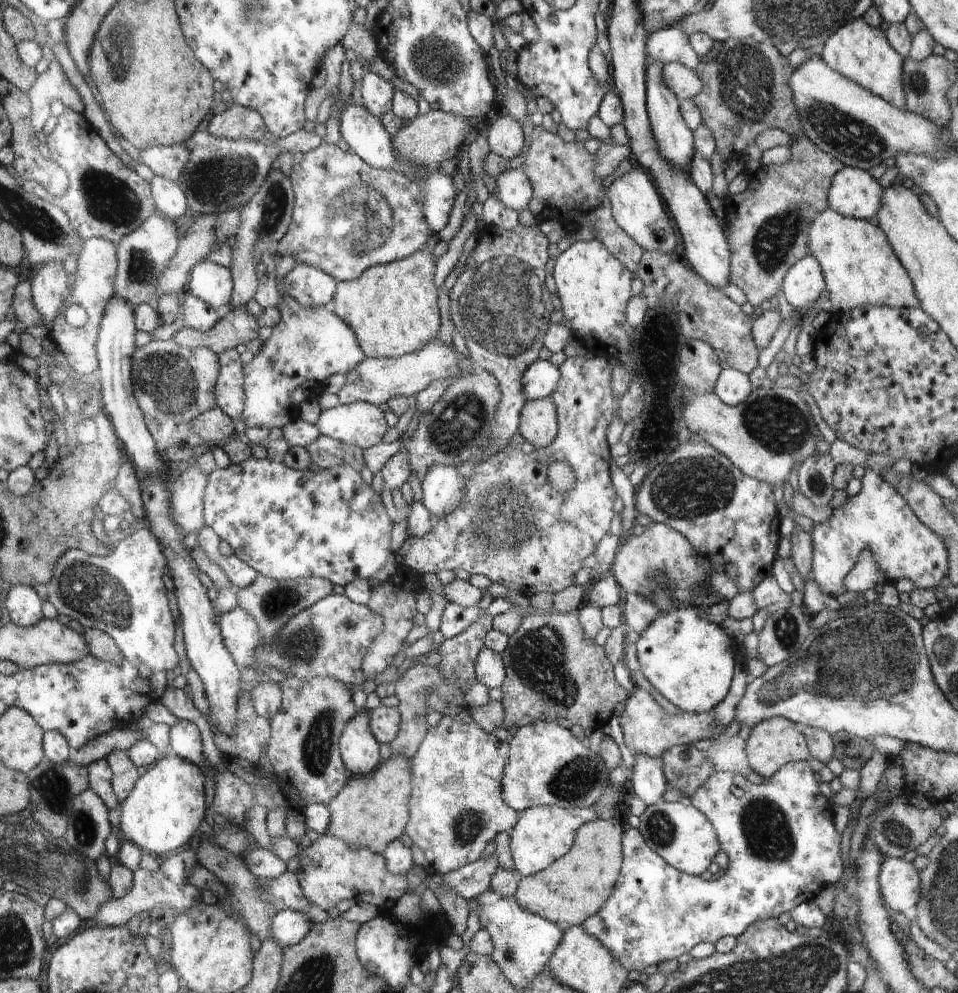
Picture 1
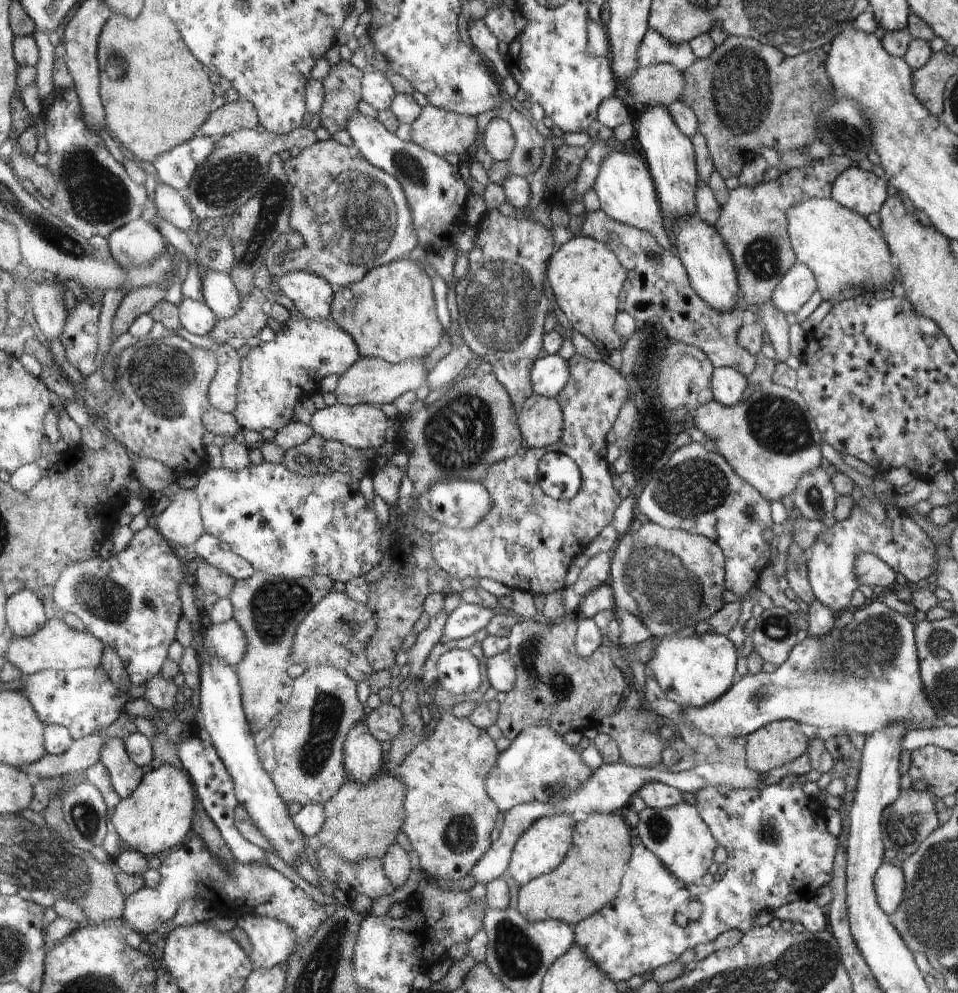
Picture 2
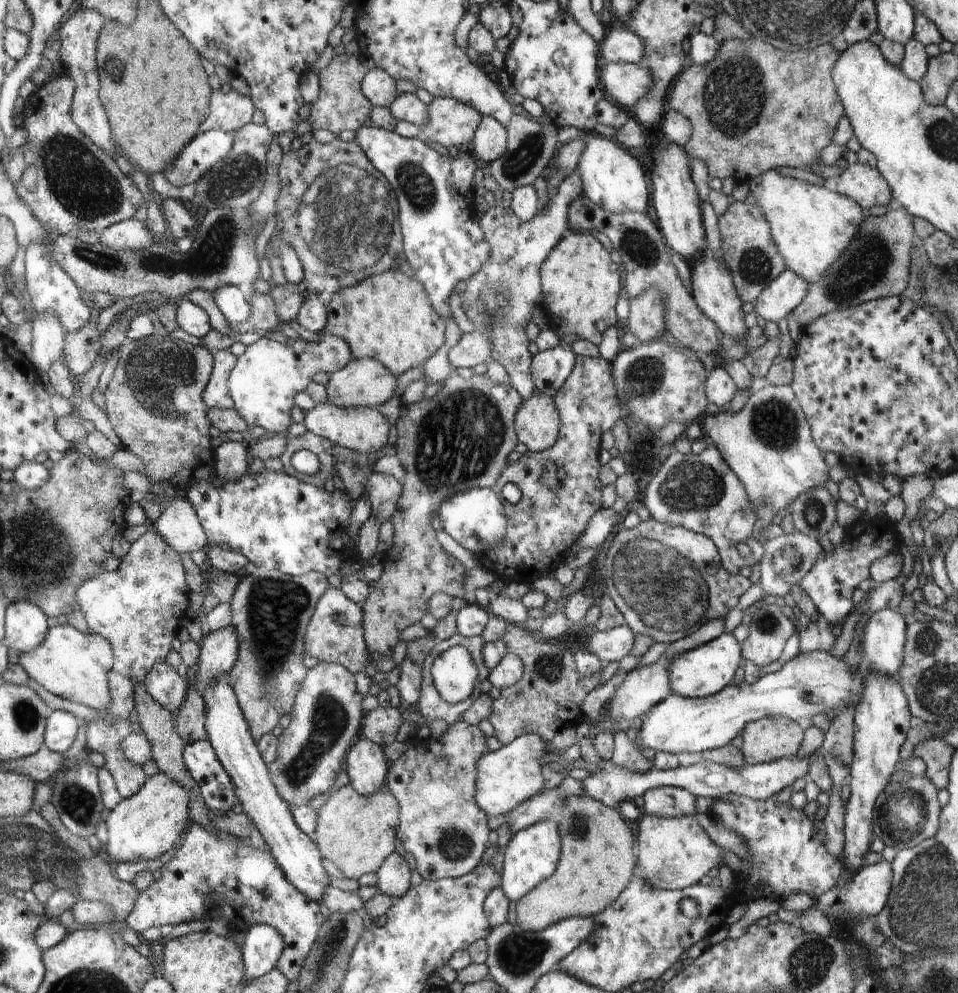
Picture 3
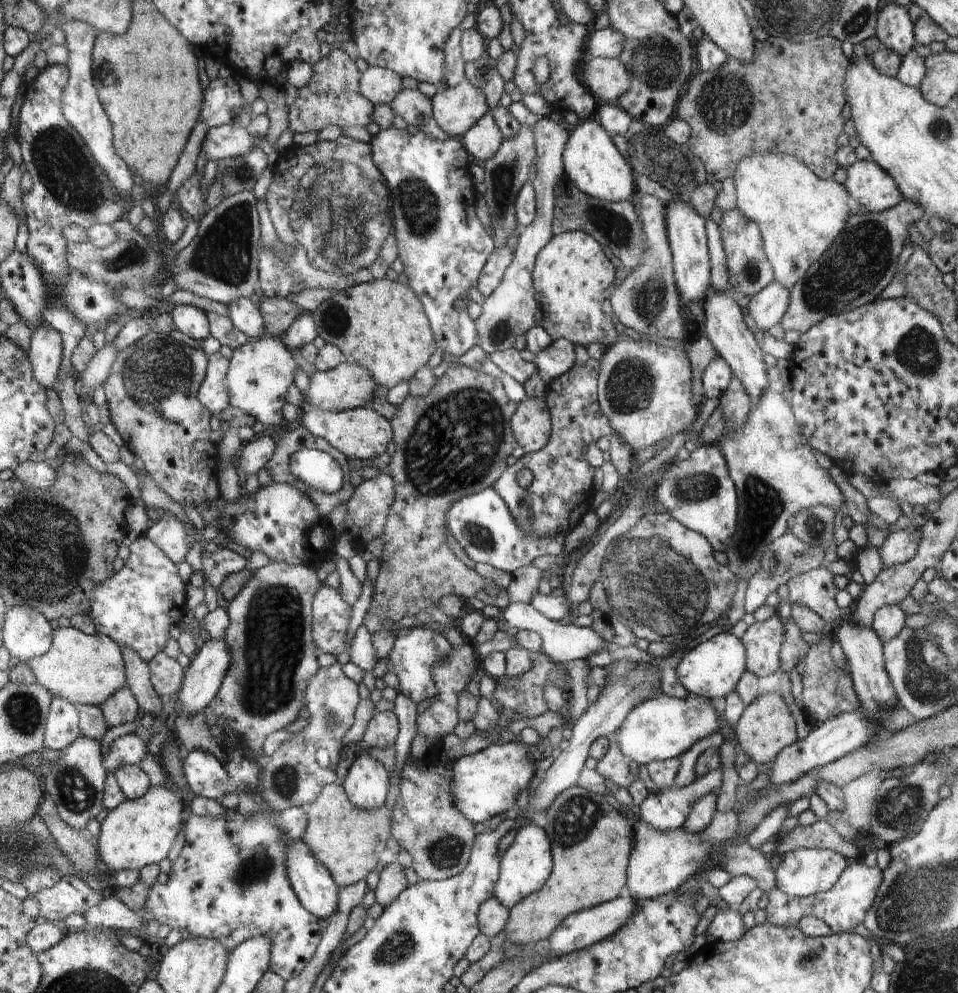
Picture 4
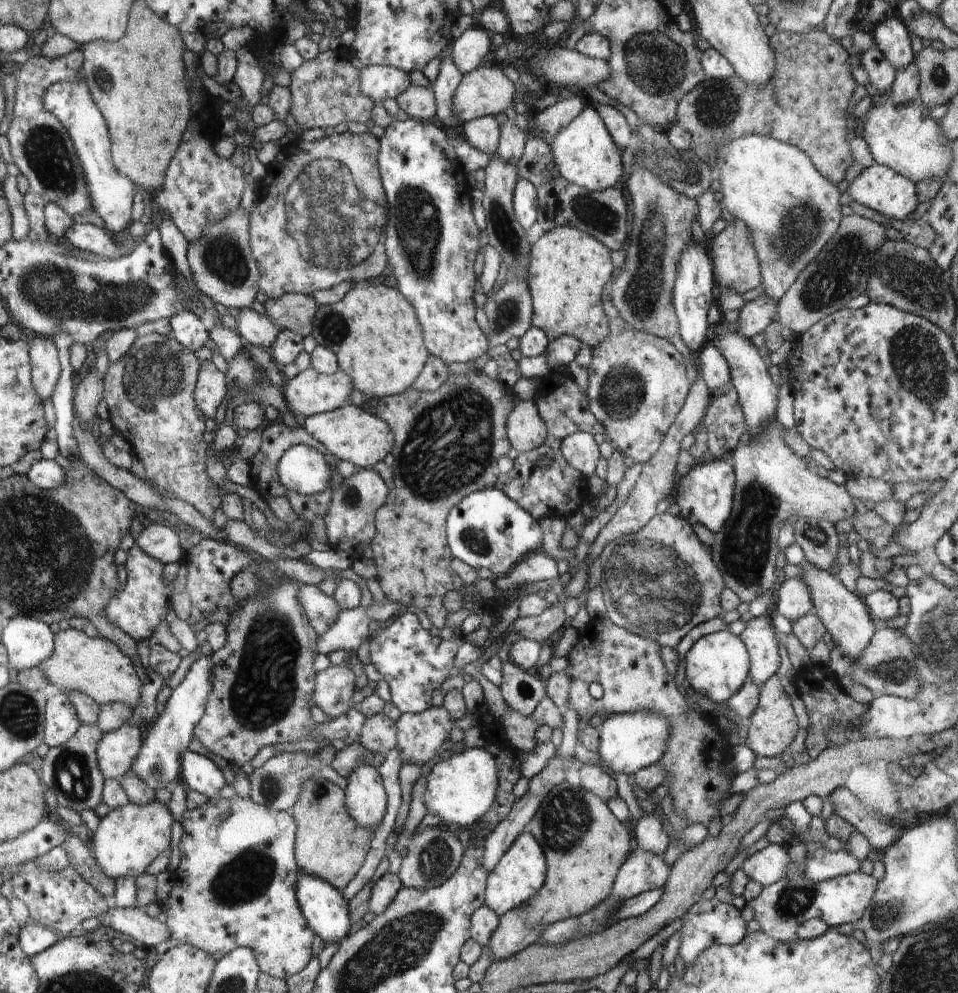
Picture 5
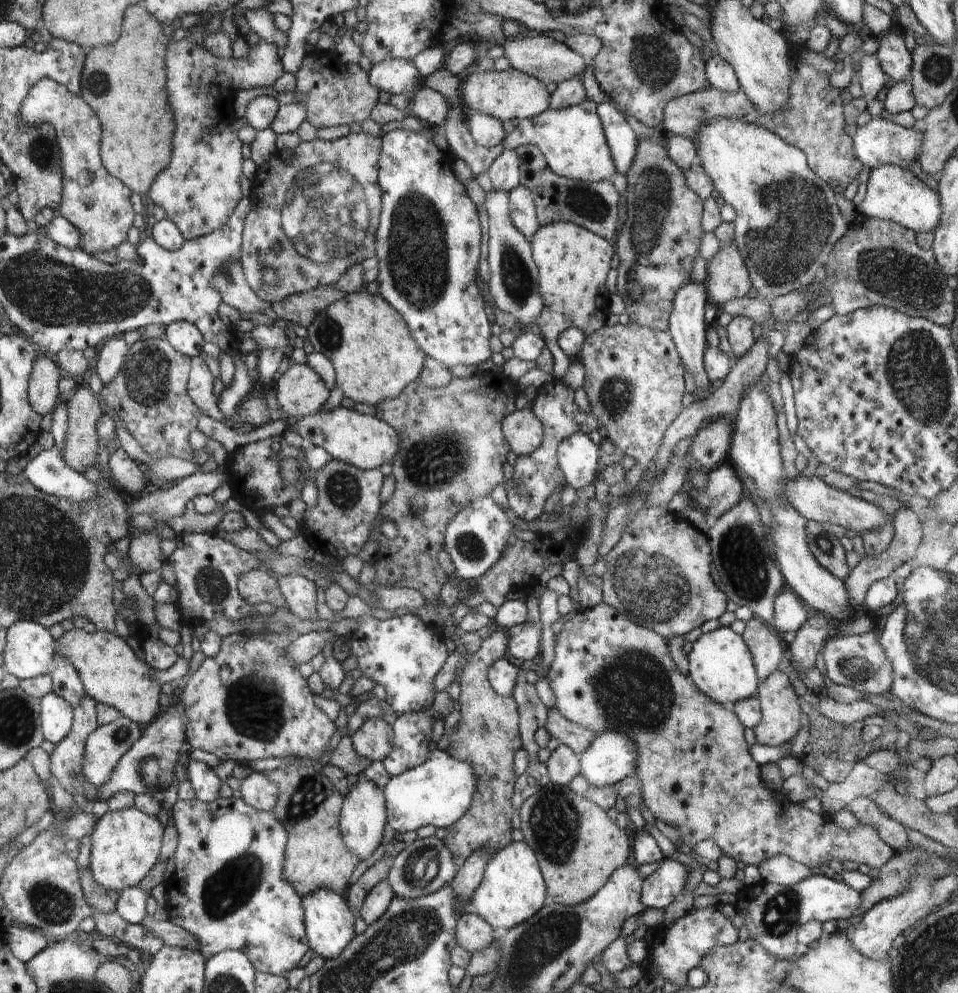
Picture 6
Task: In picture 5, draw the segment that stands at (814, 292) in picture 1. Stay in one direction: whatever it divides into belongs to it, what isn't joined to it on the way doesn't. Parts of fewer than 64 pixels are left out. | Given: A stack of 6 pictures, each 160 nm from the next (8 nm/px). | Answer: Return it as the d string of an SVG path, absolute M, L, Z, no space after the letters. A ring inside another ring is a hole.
M764 293L756 300L746 303L739 311L734 330L746 340L752 340L757 334L764 333L766 327L778 317L776 302Z

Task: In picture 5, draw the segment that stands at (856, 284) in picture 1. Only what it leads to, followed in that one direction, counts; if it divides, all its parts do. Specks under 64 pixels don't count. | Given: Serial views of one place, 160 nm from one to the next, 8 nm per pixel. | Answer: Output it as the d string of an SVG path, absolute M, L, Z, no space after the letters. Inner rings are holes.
M740 136L722 146L716 152L716 168L722 191L720 206L726 208L734 219L746 224L752 246L758 256L760 266L760 286L768 298L776 304L786 290L794 284L796 278L806 266L821 254L822 248L837 232L841 219L841 206L838 186L812 165L811 159L796 146L779 142L772 136Z

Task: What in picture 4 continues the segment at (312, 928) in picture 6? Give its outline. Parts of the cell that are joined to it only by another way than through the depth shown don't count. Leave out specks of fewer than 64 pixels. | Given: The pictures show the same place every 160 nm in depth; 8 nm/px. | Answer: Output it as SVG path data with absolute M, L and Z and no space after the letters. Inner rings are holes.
M302 839L296 840L286 860L289 861L290 885L304 908L318 920L334 916L340 899L339 887L325 864L316 860L312 848Z

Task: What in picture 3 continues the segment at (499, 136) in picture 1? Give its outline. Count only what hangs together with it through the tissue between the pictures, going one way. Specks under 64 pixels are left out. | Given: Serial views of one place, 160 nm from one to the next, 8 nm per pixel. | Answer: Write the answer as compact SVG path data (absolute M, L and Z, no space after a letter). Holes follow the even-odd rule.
M486 116L474 136L474 144L471 145L469 153L490 164L505 156L507 148L508 130L500 121Z

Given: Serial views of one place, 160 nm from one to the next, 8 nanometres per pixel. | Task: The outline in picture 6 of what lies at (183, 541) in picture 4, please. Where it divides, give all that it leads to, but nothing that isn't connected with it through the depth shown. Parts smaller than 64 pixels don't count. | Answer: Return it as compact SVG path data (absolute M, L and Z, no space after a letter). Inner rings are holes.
M135 532L131 537L128 558L140 574L160 569L164 554L160 550L160 538L156 532Z

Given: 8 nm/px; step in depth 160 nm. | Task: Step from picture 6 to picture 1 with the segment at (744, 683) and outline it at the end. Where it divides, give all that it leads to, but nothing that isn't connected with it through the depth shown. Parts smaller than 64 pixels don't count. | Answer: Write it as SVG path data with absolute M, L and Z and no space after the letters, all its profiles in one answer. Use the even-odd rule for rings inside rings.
M678 606L662 612L642 632L636 650L644 678L656 692L683 712L706 713L728 694L735 672L736 642L709 622L705 607Z

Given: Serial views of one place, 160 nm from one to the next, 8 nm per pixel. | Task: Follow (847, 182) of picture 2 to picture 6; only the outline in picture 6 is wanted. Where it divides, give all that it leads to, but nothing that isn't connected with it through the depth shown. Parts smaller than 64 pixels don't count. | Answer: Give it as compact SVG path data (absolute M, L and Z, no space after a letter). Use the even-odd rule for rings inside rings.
M879 165L870 172L865 199L859 206L858 212L864 217L901 224L915 233L933 232L941 215L939 192L934 192L910 169Z

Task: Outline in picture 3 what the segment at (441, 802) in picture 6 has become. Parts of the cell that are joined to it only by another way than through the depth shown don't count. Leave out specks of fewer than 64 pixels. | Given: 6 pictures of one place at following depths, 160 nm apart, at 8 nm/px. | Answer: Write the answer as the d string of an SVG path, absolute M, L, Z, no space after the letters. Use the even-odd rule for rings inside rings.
M525 734L513 743L503 745L496 752L488 752L477 763L477 803L482 812L502 818L520 802L530 800L544 788L544 776L540 770L540 760L546 754L546 741L536 734Z

